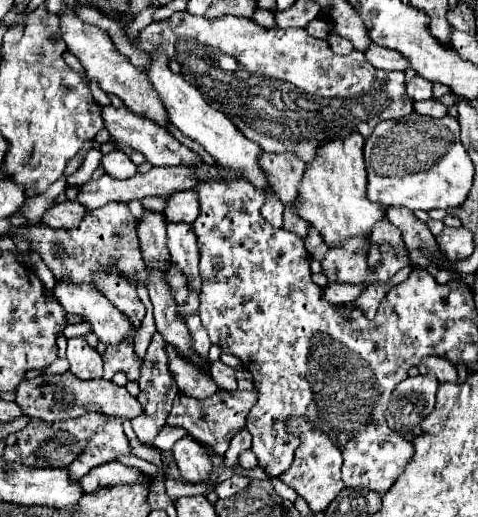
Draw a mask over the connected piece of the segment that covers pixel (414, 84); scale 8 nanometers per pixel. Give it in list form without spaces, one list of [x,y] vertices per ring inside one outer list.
[[[415,76],[413,80],[407,82],[407,94],[417,102],[417,100],[429,100],[431,98],[431,86],[429,80],[421,78],[421,76]]]

